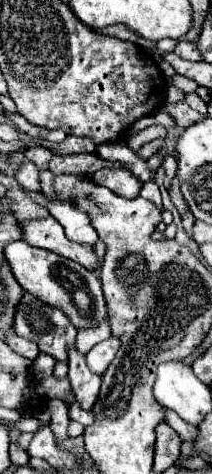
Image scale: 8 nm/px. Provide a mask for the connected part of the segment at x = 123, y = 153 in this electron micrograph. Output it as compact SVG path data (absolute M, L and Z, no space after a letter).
M125 142L101 144L101 146L97 146L97 154L99 154L103 160L123 164L127 170L131 170L131 172L135 174L135 178L137 178L139 182L149 182L149 180L153 178L151 172L147 170L147 162L141 160L141 158L137 156L137 152L133 152Z

